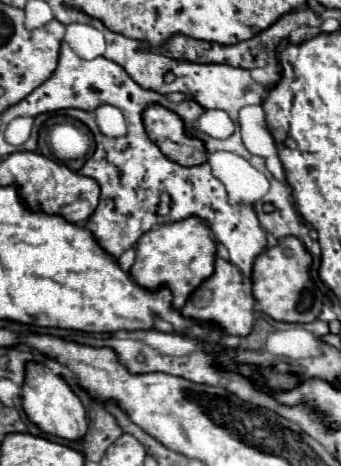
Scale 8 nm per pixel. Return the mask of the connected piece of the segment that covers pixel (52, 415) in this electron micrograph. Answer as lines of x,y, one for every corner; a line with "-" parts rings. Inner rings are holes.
40,363
26,365
26,381
22,385
22,407
28,419
38,425
38,429
46,435
54,435
66,441
82,441
88,433
86,411
82,401
74,395
74,391
60,375
54,375
48,367

